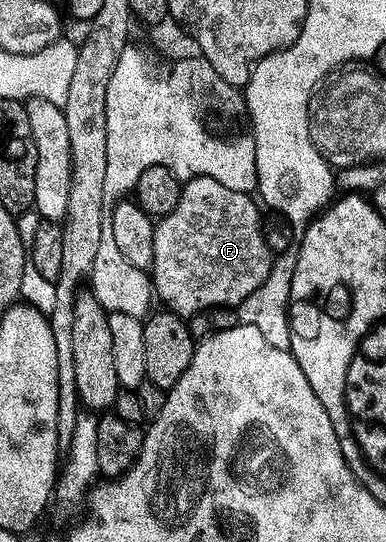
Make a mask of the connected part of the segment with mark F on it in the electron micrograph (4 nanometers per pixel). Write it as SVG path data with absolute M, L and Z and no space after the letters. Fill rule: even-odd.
M213 179L187 180L183 184L178 207L155 224L154 261L150 276L159 302L161 299L167 310L181 317L191 317L200 311L209 311L211 307L239 308L254 289L262 289L266 277L270 277L272 272L274 252L268 243L260 211L261 204L252 195L234 193L234 189L226 189L226 185Z

